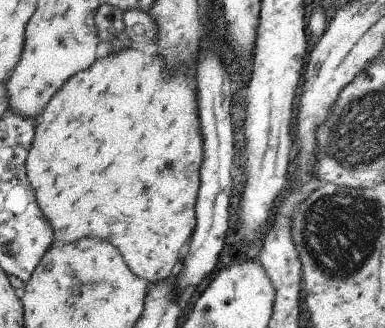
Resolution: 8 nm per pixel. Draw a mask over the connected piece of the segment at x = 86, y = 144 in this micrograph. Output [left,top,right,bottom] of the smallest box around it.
[25,47,203,282]

